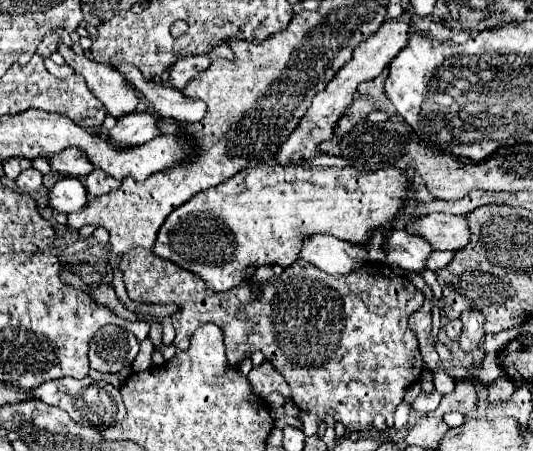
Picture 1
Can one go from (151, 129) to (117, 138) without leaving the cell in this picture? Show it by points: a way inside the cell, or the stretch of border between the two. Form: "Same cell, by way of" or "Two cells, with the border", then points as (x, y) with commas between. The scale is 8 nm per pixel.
Same cell, by way of (130, 139)

